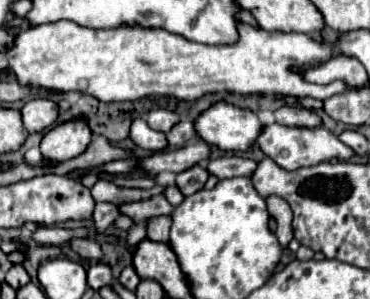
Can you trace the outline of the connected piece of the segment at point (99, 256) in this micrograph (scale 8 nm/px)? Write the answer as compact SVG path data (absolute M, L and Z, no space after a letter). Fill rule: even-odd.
M75 238L71 240L71 248L85 260L97 260L101 262L103 260L103 250L101 250L101 244L95 242L95 240L89 240L89 238Z

